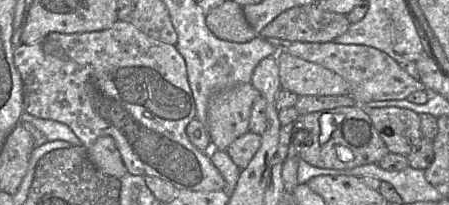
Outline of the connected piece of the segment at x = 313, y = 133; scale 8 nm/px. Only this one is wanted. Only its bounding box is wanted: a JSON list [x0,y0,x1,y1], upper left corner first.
[294,106,389,169]

